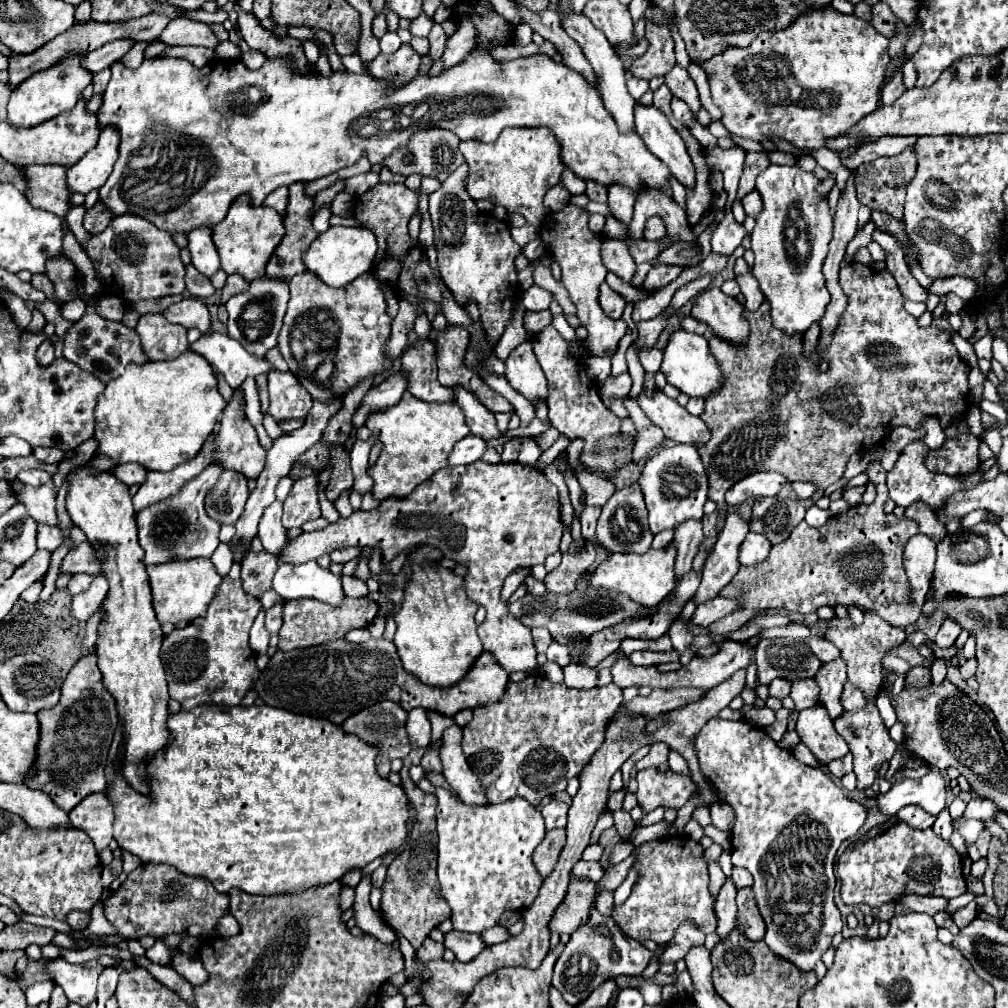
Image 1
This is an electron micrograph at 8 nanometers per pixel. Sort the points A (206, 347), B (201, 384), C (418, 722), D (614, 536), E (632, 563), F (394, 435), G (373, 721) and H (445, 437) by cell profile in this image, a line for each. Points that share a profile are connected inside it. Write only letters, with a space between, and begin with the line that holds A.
A
B
C
D
E
F H
G

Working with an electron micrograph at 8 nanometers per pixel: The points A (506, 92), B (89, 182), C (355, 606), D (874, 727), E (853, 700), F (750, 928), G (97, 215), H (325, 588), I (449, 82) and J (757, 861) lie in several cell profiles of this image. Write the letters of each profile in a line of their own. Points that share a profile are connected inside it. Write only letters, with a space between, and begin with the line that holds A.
A I
B
C
D
E
F
G
H
J

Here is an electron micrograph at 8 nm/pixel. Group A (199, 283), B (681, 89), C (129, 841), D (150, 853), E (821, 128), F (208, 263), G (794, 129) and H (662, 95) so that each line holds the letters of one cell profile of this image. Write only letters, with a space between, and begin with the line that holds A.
A
B
C D
E G
F
H

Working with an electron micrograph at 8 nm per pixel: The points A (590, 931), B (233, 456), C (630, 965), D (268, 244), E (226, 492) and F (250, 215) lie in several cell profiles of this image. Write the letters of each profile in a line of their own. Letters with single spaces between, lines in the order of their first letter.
A C
B
D F
E

